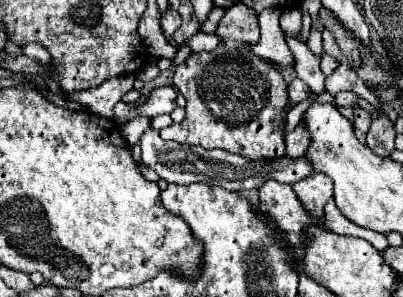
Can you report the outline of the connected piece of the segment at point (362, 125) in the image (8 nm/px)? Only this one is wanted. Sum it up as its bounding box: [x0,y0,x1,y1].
[355,107,371,133]

